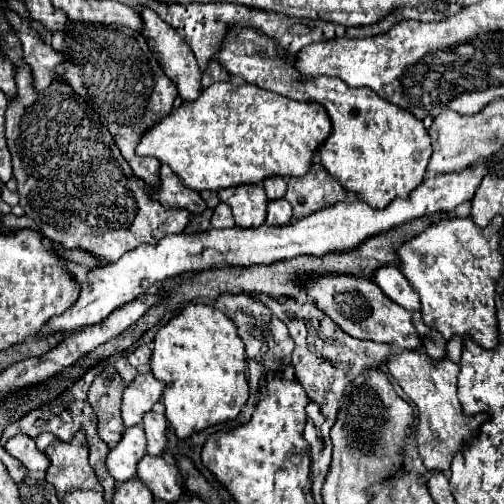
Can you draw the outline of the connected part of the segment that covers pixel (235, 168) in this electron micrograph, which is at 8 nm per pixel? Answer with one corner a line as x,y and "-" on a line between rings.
216,82
204,88
194,102
184,102
146,130
136,146
136,154
154,156
162,164
168,164
182,184
192,190
220,190
240,184
258,184
268,176
290,178
306,174
312,164
314,150
318,150
330,130
330,118
316,102
290,100
254,84
242,84
238,88
234,82

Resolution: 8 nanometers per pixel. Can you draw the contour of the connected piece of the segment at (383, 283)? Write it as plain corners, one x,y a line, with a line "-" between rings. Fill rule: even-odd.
394,264
382,266
382,270
374,272
372,280
396,304
404,306
406,310
418,310
418,294
414,294
412,286
404,278
404,274
398,270
398,266

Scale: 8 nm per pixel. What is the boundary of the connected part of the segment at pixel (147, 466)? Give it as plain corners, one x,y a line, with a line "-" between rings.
144,456
138,462
138,478
150,488
154,498
162,502
176,502
184,494
184,482
176,466
164,462
164,458

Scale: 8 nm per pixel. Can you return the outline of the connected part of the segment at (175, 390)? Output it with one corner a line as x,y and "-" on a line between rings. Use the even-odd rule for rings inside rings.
190,304
168,324
164,324
156,332
150,366
152,366
152,374
158,380
166,382
162,402
166,406
166,418
174,426
178,438
190,438
194,432
200,432
212,424
234,420
250,396
248,380
246,380
244,342
238,336
236,324
222,310
214,306

